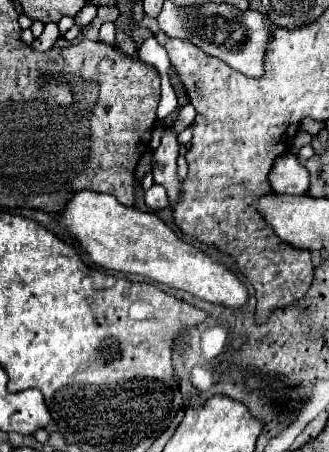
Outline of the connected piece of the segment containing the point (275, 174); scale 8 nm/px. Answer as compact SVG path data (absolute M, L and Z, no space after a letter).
M294 154L280 156L270 172L270 184L278 194L306 194L310 188L310 174Z

